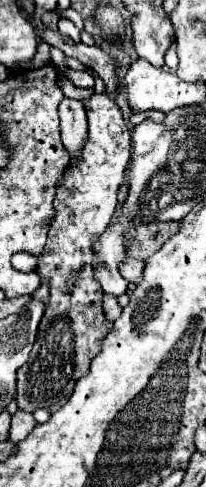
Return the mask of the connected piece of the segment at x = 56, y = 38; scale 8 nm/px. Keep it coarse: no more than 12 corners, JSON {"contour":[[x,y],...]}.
{"contour":[[51,29],[39,37],[65,55],[91,65],[105,81],[105,91],[117,89],[115,63],[99,47],[73,43]]}

